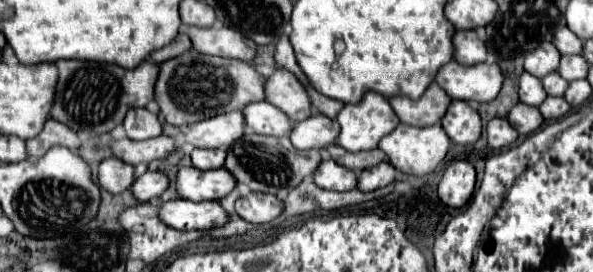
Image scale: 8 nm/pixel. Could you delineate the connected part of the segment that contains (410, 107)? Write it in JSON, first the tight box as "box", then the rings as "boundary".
{"box":[389,83,451,127],"boundary":[[[431,83],[429,89],[423,93],[423,97],[417,101],[399,95],[389,99],[389,103],[393,111],[399,115],[401,123],[413,127],[429,127],[443,119],[451,103],[451,97],[437,83]]]}

